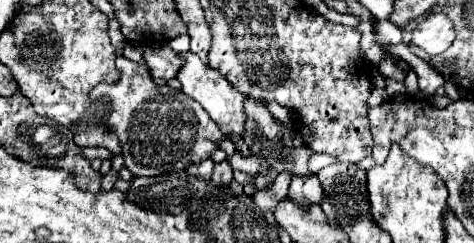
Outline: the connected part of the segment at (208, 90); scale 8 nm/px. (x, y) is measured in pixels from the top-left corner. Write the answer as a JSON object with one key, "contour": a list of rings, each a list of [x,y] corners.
{"contour":[[[187,50],[187,52],[181,52],[179,58],[183,60],[183,66],[177,74],[177,80],[181,82],[181,90],[197,100],[203,110],[217,122],[217,126],[221,128],[223,136],[227,138],[229,134],[241,134],[243,132],[243,122],[245,122],[245,114],[243,114],[243,102],[245,102],[245,96],[239,94],[229,82],[227,78],[223,78],[221,74],[217,74],[215,70],[211,70],[195,52]]]}

